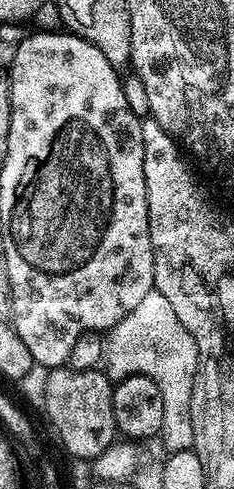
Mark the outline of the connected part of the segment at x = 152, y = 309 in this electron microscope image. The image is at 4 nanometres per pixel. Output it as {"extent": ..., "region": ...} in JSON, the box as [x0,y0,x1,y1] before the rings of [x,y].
{"extent":[103,290,197,452],"region":[[[152,290],[120,319],[115,326],[109,328],[103,339],[105,357],[103,370],[110,380],[120,381],[128,375],[142,375],[159,387],[159,397],[163,399],[163,425],[159,442],[166,447],[166,452],[188,451],[193,446],[191,433],[191,385],[197,368],[197,350],[195,341],[183,325],[179,325],[179,317],[171,313],[171,304],[163,293]]]}

